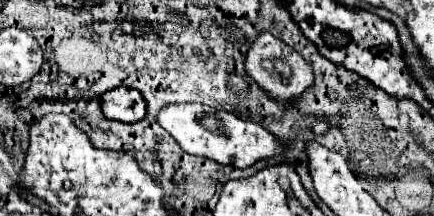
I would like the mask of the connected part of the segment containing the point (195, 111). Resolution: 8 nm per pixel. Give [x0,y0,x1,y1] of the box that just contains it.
[157,103,283,167]

